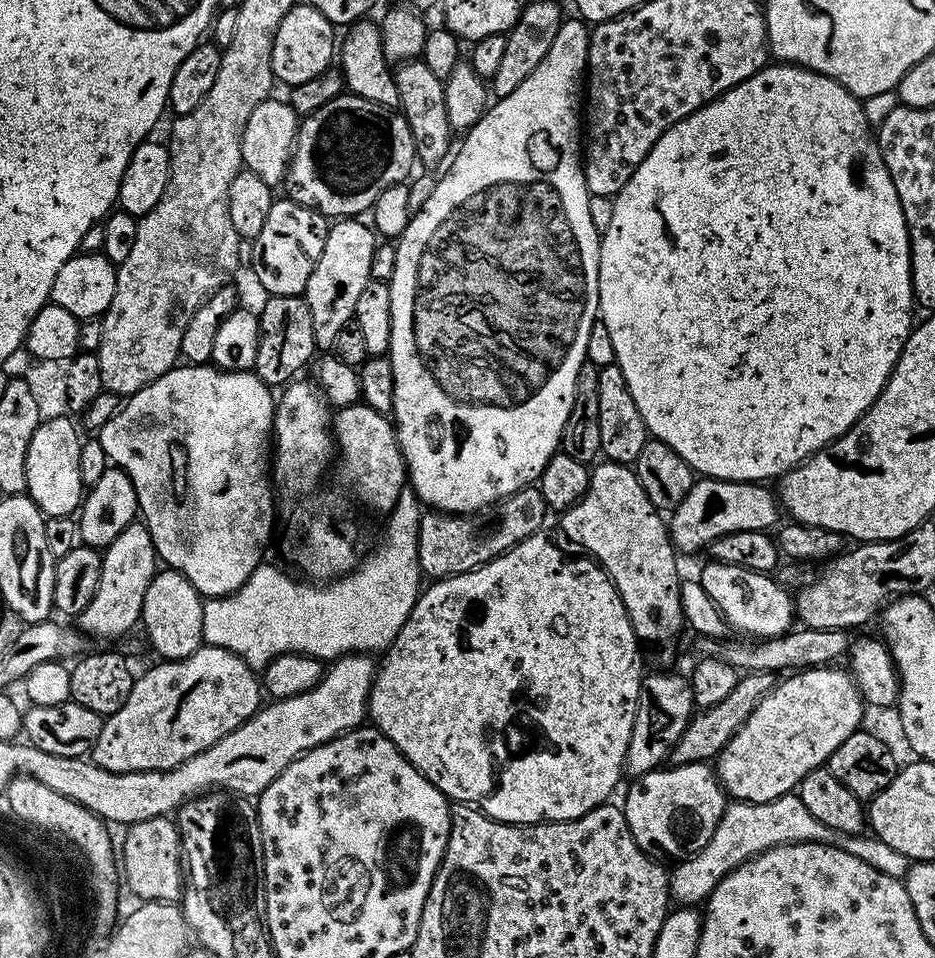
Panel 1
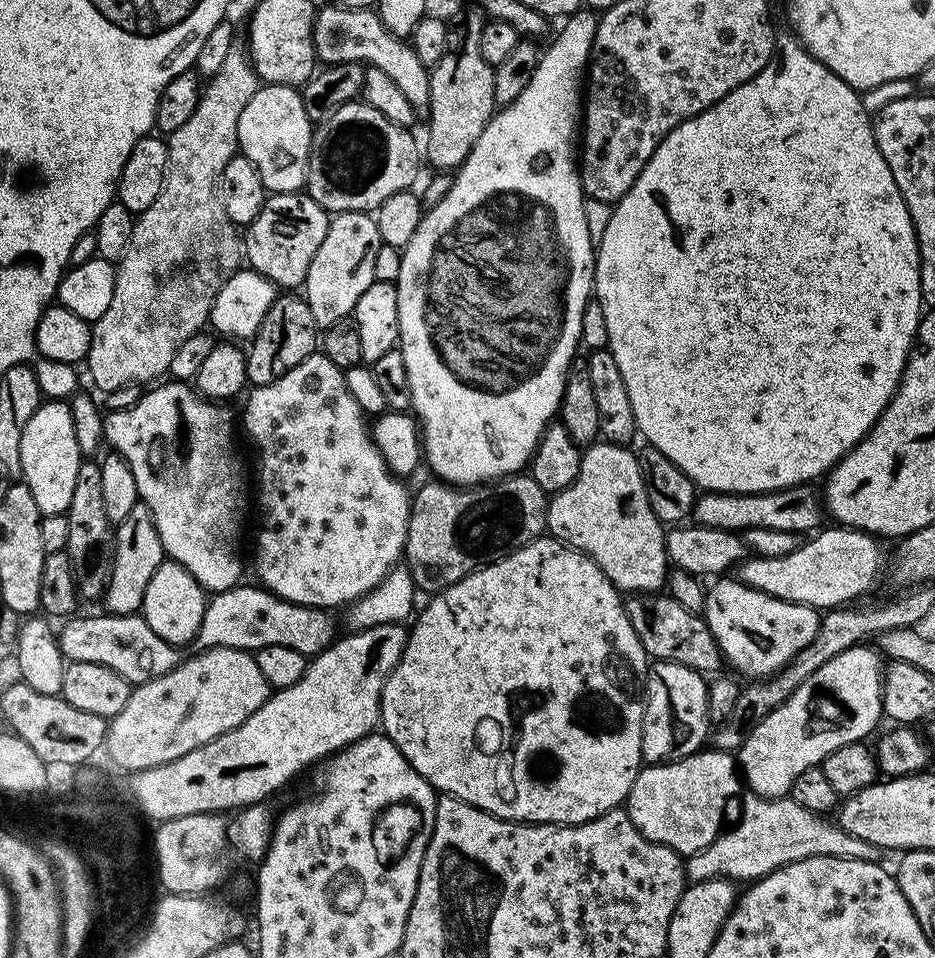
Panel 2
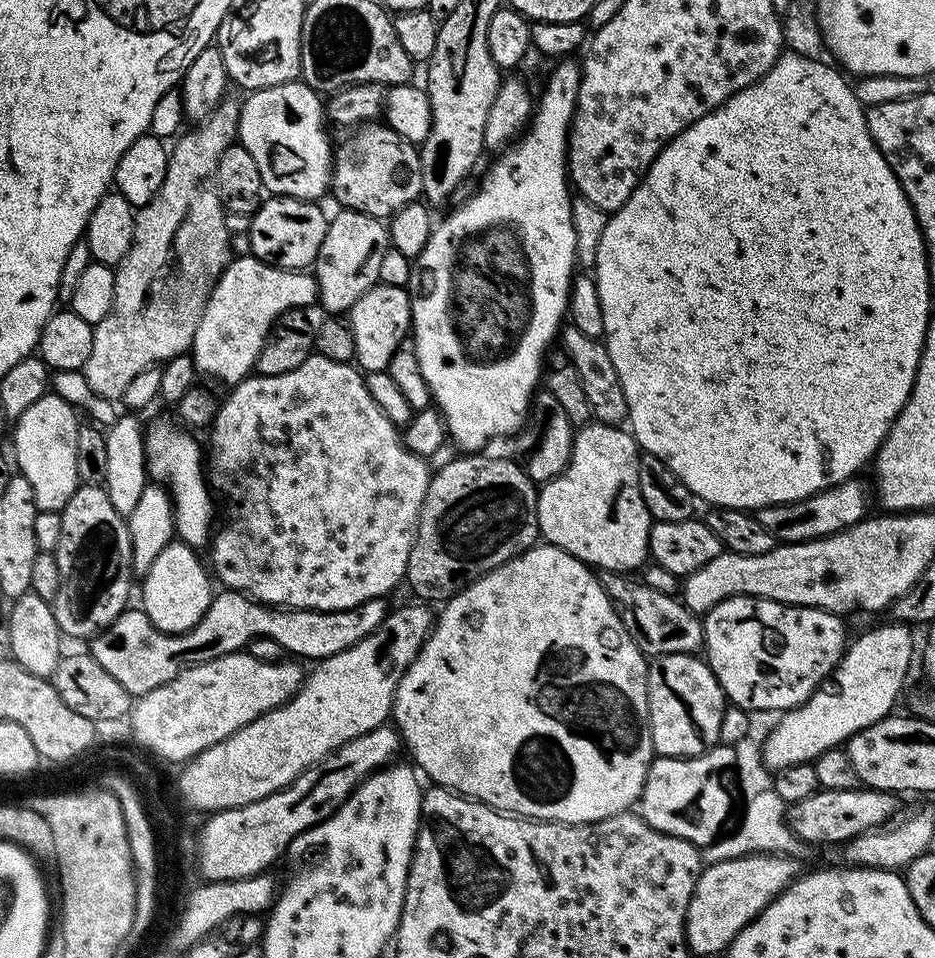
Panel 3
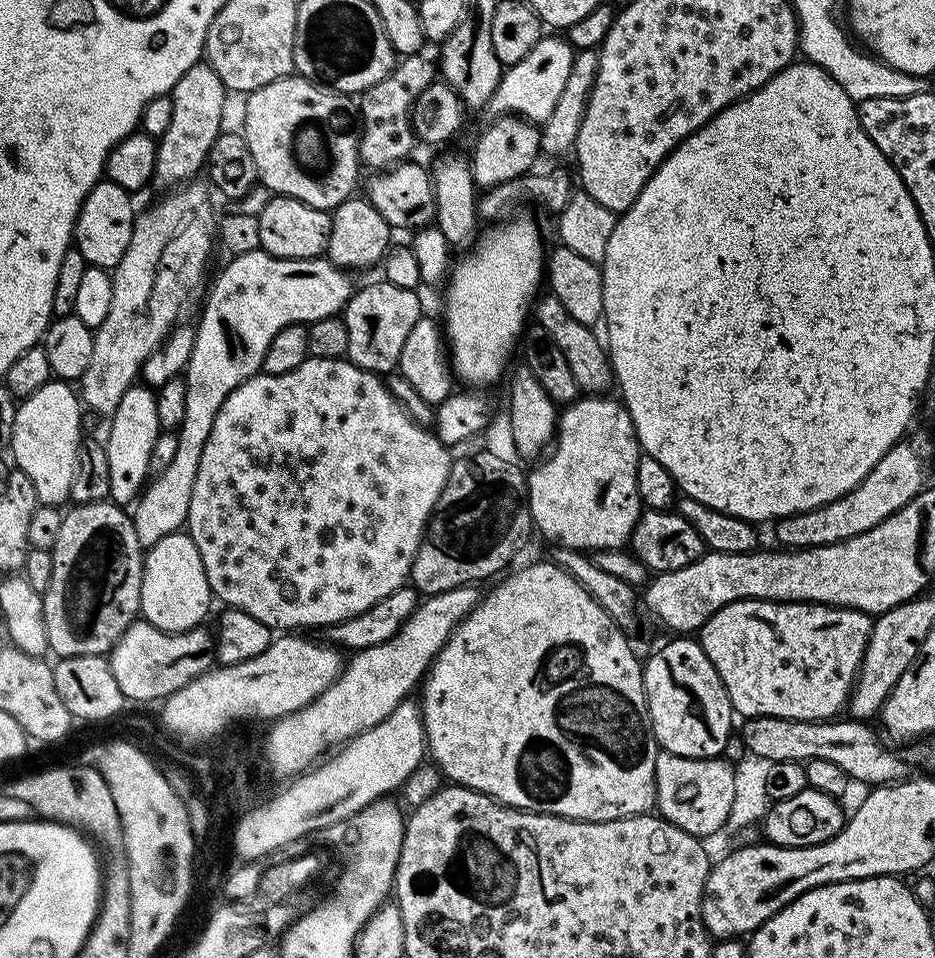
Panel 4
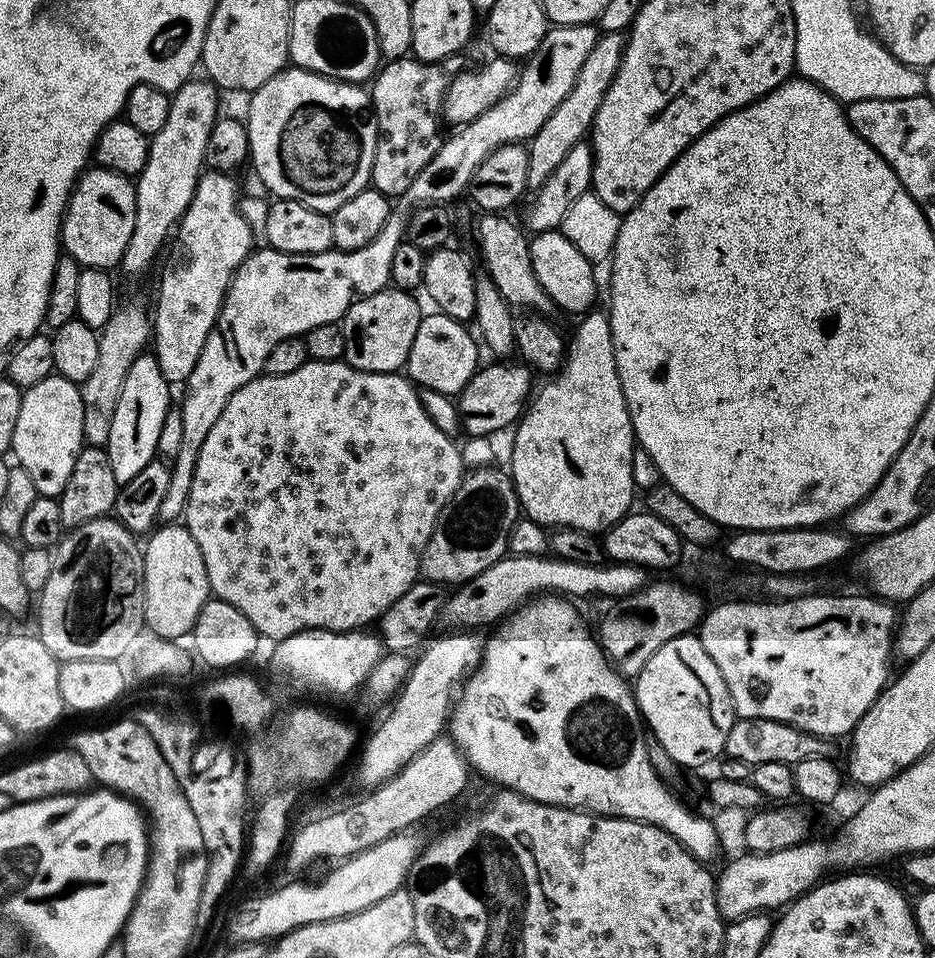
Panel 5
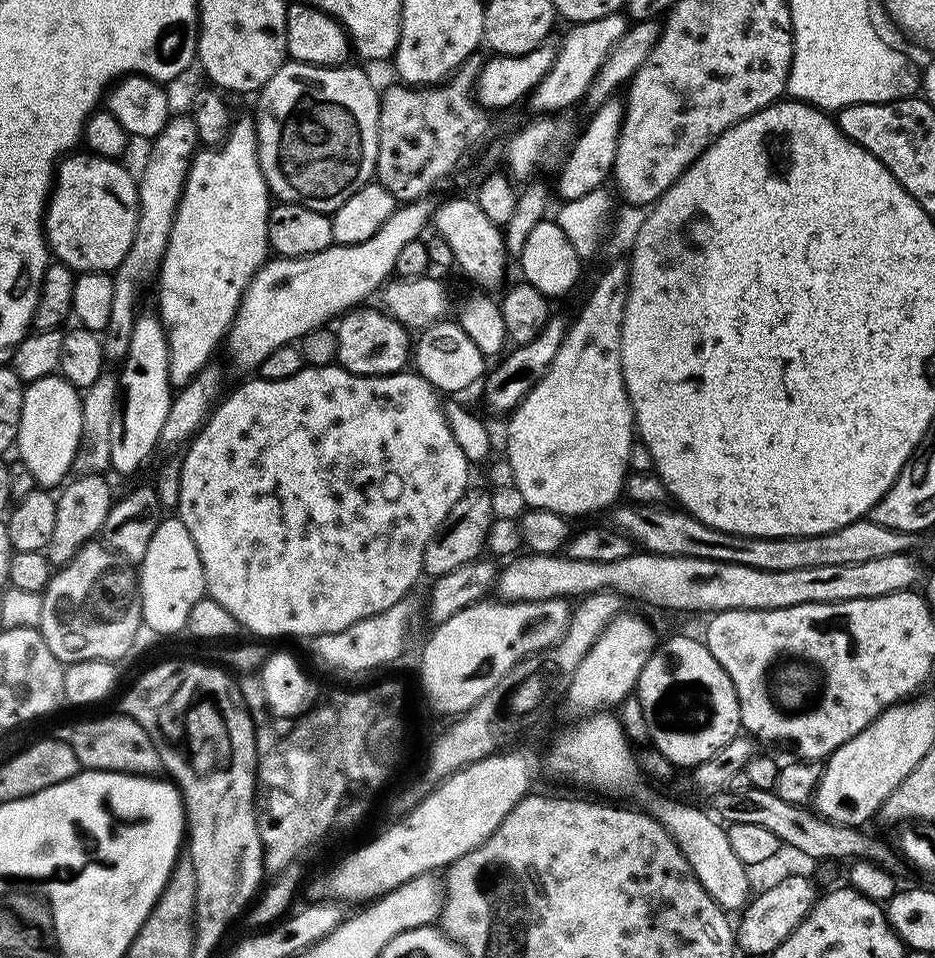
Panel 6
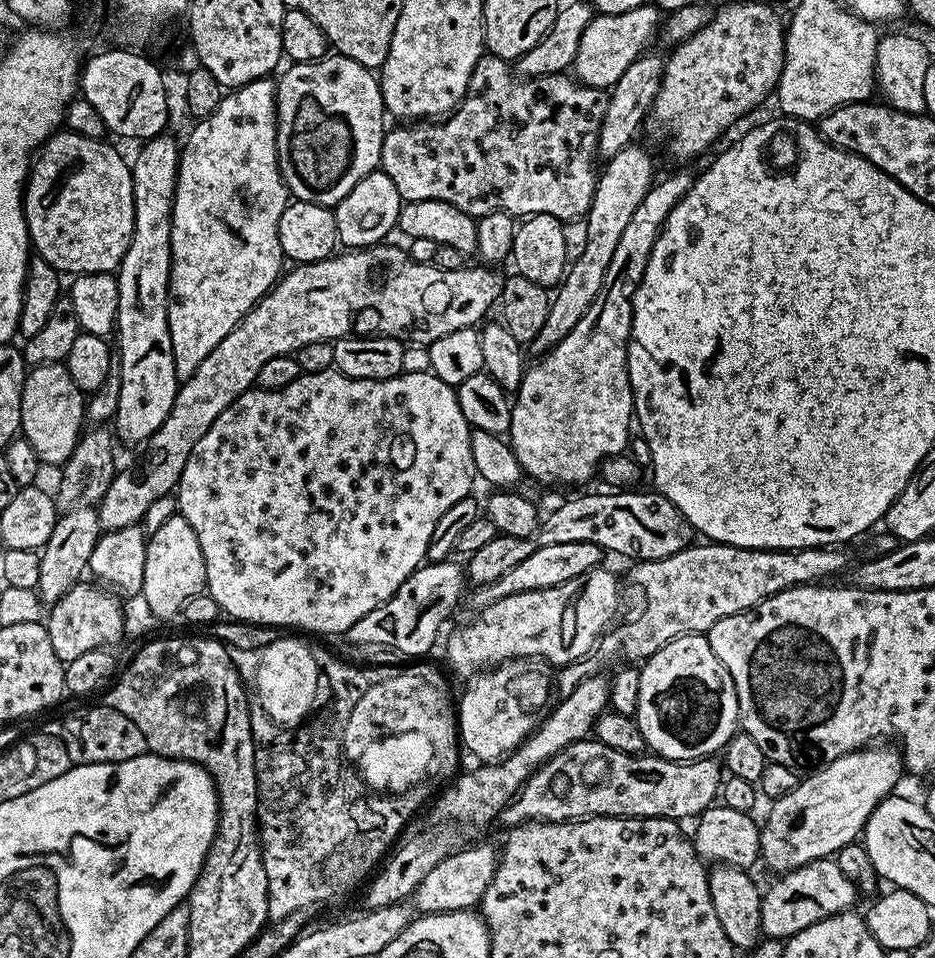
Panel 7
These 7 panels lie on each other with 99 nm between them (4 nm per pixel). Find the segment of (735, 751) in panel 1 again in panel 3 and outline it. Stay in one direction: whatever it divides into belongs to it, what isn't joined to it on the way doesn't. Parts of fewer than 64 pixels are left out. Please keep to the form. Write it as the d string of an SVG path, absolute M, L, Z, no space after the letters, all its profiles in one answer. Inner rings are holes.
M887 622L864 632L845 647L844 657L836 664L831 677L824 681L816 691L810 694L805 704L789 708L779 717L772 728L772 733L762 740L764 764L769 770L779 770L795 764L815 762L820 755L831 748L841 747L858 730L878 722L889 715L904 688L904 679L908 676L908 663L912 660L912 632L907 624Z

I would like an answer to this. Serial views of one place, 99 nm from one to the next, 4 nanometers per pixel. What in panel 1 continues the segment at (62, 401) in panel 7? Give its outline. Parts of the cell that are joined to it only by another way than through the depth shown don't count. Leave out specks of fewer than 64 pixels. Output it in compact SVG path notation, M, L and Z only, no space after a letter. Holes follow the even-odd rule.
M52 414L41 419L34 438L30 438L30 450L26 454L27 495L40 507L45 517L70 516L81 507L86 485L78 474L78 454L82 436L64 414ZM65 416L65 417L64 417Z

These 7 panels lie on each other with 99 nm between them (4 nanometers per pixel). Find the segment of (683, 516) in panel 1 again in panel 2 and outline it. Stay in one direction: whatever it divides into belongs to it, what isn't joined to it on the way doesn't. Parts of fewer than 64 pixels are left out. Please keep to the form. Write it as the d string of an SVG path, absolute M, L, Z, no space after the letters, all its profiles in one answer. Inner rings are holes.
M797 486L783 488L777 492L755 492L754 494L704 492L697 499L694 520L695 523L702 526L721 528L737 534L743 534L747 528L754 526L763 526L766 530L790 530L808 534L821 527L820 512L822 516L821 497L818 495L817 489L815 492L812 488L815 487Z

